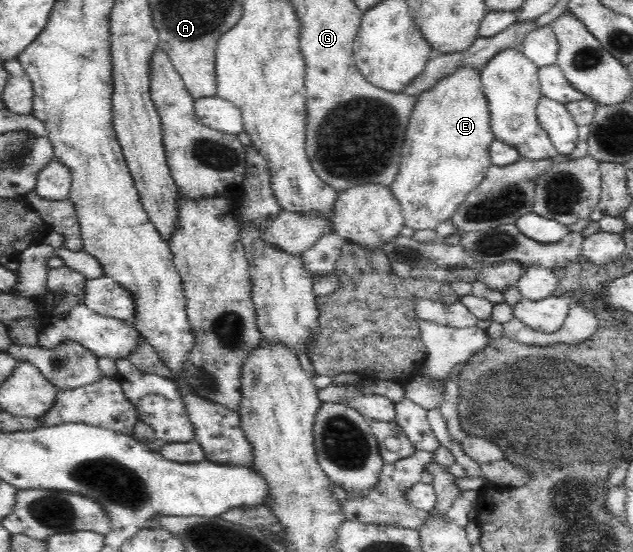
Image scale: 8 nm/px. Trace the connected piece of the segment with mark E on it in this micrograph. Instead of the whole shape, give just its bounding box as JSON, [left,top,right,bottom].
[390,67,496,231]

